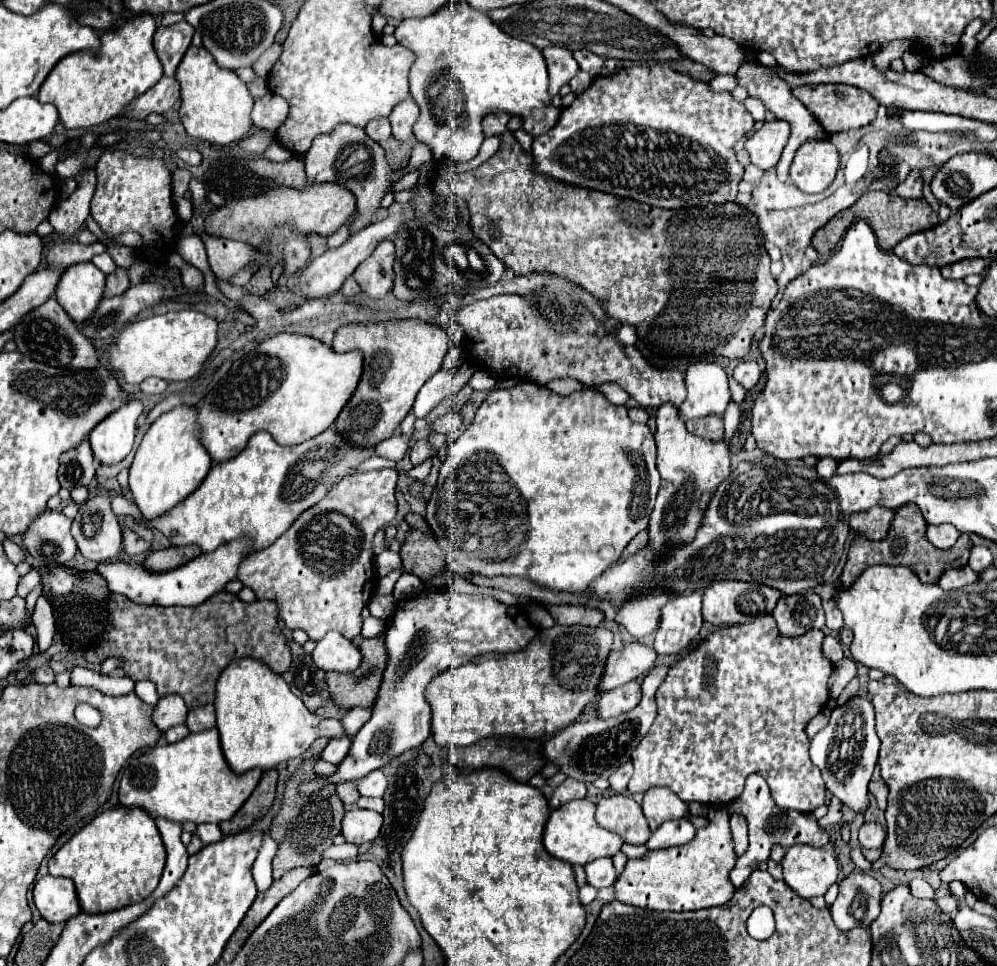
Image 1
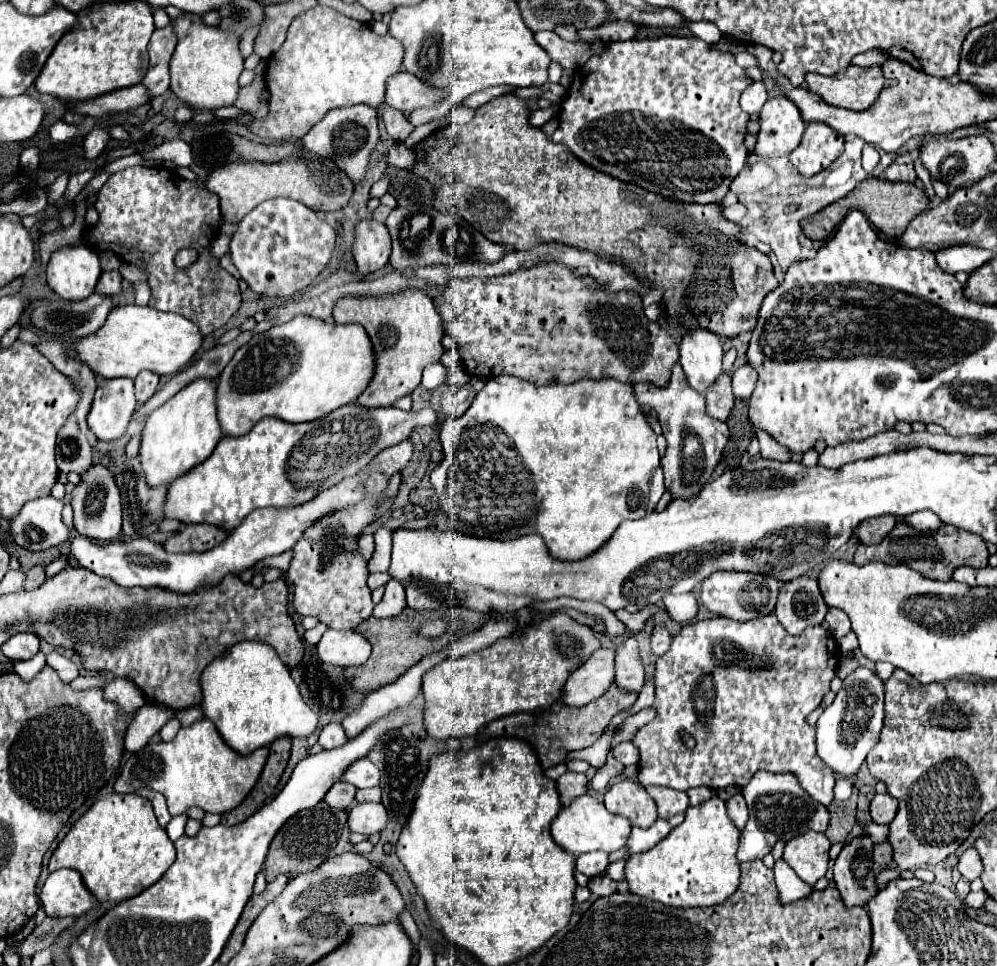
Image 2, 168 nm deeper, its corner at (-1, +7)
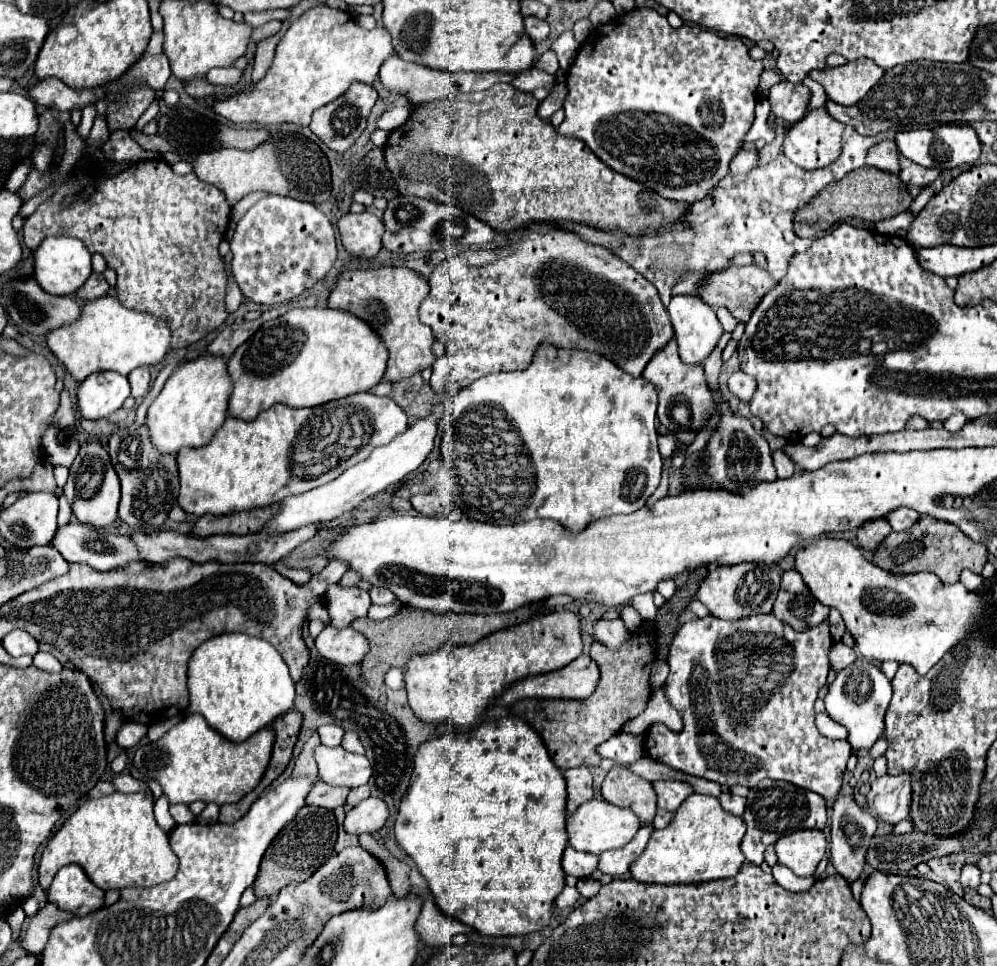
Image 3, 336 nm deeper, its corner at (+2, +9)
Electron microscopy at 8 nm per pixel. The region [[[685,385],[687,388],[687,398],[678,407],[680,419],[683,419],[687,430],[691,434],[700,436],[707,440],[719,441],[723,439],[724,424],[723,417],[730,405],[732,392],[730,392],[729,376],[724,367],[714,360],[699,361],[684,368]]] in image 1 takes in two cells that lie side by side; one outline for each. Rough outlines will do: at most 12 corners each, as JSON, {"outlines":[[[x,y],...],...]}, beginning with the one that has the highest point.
{"outlines":[[[714,360],[684,368],[686,423],[725,417],[729,376]],[[723,417],[690,420],[691,434],[715,441],[723,439]]]}

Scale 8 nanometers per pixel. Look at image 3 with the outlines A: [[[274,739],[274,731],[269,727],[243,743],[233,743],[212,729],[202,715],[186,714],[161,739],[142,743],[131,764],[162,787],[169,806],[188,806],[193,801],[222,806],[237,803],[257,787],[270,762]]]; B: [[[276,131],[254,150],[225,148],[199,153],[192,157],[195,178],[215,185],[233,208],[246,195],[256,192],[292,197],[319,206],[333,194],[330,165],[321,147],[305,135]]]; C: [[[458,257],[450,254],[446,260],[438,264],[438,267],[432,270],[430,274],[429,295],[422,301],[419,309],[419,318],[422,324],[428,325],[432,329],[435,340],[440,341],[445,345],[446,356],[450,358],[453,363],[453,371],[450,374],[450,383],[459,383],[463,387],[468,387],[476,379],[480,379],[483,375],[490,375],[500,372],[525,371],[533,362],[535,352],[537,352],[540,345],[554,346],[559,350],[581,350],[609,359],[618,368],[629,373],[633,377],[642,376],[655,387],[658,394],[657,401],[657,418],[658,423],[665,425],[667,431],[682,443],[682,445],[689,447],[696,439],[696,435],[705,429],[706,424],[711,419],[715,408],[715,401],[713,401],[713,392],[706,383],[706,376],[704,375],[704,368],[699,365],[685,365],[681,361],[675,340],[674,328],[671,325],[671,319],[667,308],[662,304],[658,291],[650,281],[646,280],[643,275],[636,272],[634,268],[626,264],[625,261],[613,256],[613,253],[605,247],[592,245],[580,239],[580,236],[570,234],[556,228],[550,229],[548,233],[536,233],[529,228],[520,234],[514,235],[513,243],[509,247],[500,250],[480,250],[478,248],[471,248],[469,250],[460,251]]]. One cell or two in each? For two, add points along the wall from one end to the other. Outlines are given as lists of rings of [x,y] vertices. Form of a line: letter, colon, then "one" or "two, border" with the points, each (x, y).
A: one
B: one
C: two, border (674, 338), (645, 365), (640, 373), (641, 375)

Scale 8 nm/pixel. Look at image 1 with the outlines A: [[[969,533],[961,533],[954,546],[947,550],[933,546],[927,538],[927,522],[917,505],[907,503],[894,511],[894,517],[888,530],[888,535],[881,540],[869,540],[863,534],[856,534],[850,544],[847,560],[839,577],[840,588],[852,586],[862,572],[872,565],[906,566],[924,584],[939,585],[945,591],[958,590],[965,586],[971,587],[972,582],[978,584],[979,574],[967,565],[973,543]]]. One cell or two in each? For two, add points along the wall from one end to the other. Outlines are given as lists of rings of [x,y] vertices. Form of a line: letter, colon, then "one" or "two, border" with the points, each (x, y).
A: two, border (966, 565), (947, 569), (937, 579), (937, 584)

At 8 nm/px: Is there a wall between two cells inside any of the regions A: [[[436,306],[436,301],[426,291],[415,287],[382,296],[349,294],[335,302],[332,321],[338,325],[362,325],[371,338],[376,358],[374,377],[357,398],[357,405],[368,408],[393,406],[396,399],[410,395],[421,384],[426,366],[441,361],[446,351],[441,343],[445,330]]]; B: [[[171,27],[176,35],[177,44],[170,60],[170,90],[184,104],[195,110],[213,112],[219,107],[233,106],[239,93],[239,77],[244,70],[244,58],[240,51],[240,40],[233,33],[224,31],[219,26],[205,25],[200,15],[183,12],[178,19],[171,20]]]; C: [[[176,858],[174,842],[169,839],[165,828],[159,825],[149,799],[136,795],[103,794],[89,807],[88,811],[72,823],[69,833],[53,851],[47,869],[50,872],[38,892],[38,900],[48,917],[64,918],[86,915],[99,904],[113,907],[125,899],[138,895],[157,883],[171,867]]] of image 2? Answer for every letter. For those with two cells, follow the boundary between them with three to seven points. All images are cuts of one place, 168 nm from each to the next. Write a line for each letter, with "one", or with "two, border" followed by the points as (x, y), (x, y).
A: one
B: one
C: two, border (50, 873), (61, 867), (74, 868), (79, 873), (86, 888), (96, 898), (98, 904)

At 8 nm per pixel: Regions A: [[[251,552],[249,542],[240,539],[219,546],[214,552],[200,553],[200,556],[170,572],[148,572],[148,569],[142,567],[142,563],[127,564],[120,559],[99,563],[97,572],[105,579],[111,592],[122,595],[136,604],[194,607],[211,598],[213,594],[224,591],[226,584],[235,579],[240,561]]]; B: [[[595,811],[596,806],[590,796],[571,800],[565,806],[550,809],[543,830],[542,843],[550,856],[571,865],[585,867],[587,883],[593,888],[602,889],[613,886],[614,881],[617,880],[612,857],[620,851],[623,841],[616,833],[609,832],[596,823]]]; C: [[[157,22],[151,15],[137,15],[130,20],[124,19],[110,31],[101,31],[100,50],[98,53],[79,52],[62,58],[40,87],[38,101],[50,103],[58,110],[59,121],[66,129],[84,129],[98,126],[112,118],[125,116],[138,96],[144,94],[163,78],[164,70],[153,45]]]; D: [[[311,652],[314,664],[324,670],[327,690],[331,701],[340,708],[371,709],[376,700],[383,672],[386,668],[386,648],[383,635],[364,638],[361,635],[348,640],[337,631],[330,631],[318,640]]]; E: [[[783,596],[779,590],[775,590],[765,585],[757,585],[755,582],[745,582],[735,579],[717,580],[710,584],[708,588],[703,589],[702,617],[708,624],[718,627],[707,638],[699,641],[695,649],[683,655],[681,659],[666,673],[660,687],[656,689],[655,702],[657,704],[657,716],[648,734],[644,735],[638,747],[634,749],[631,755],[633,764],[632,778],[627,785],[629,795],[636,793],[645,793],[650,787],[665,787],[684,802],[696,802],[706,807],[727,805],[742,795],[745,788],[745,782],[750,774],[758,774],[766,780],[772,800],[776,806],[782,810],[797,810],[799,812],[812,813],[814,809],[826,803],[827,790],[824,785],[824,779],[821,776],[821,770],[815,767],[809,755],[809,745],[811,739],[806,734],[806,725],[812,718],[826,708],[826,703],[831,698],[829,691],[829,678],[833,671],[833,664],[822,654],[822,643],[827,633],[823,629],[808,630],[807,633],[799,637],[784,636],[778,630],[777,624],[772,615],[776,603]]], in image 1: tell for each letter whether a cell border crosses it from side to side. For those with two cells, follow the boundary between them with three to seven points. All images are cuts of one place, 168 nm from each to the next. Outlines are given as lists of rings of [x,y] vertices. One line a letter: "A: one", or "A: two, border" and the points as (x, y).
A: one
B: two, border (611, 857), (599, 857), (584, 866)
C: one
D: two, border (351, 640), (361, 654), (361, 662), (351, 671), (325, 673)
E: two, border (771, 615), (761, 615), (754, 621), (746, 623), (718, 627)

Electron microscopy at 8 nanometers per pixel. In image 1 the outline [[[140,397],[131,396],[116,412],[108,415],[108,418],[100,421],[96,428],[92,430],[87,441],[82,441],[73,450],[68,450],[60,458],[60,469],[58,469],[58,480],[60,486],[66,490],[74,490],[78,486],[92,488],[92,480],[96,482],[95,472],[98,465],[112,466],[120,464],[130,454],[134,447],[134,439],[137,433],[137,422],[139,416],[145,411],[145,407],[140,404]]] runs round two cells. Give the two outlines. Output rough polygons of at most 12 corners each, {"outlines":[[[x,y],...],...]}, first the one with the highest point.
{"outlines":[[[131,396],[89,436],[96,464],[120,464],[134,447],[140,397]],[[89,441],[60,458],[58,480],[66,490],[92,488],[98,464]]]}

